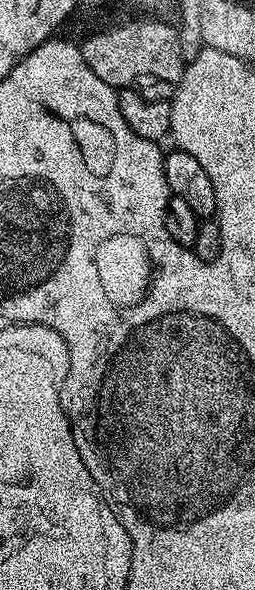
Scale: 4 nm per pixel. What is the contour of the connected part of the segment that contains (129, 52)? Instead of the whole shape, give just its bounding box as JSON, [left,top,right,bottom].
[81,17,186,100]

